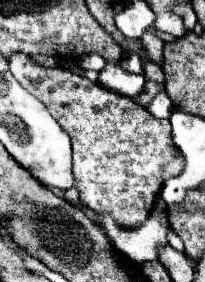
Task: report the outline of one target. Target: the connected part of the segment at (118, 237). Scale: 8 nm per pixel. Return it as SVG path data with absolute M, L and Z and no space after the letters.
M153 211L151 217L143 225L135 229L125 229L109 213L97 215L99 223L105 227L117 251L121 251L125 257L129 257L131 261L139 265L147 261L155 261L159 255L159 249L167 245L167 239L171 247L175 247L177 251L183 251L183 241L173 231L167 231L167 227L153 217L163 217L163 213Z

